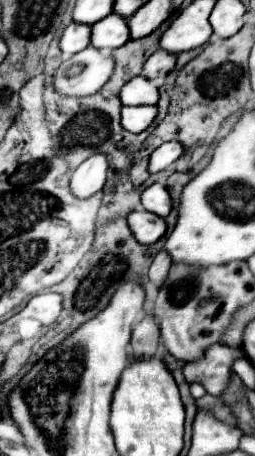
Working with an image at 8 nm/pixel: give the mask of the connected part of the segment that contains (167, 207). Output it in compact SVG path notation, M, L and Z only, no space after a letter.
M151 184L149 188L145 188L145 192L141 194L141 204L145 210L165 218L171 212L171 198L167 194L167 188L161 184Z

